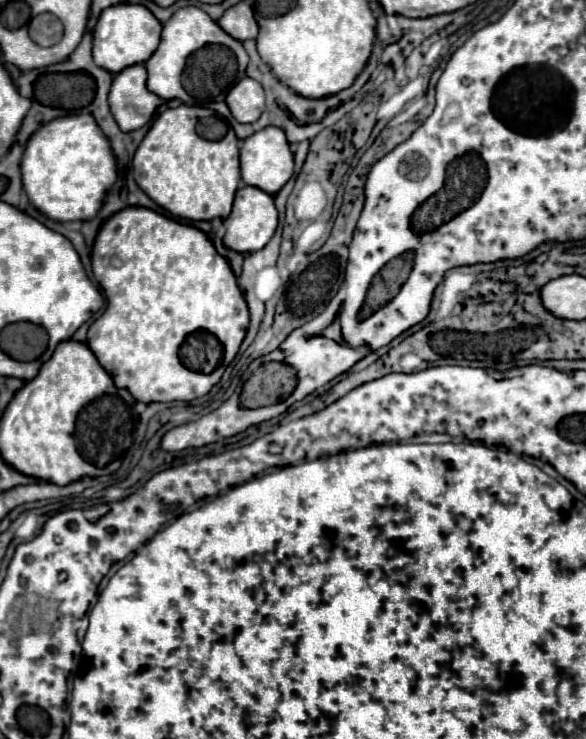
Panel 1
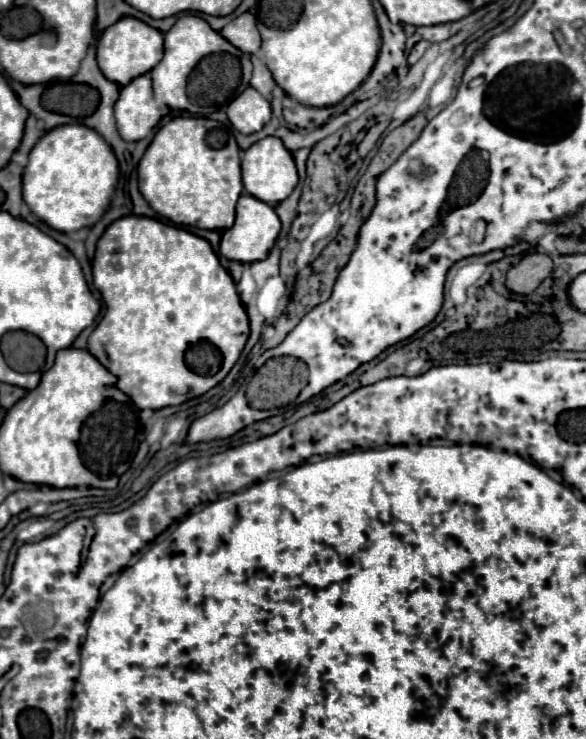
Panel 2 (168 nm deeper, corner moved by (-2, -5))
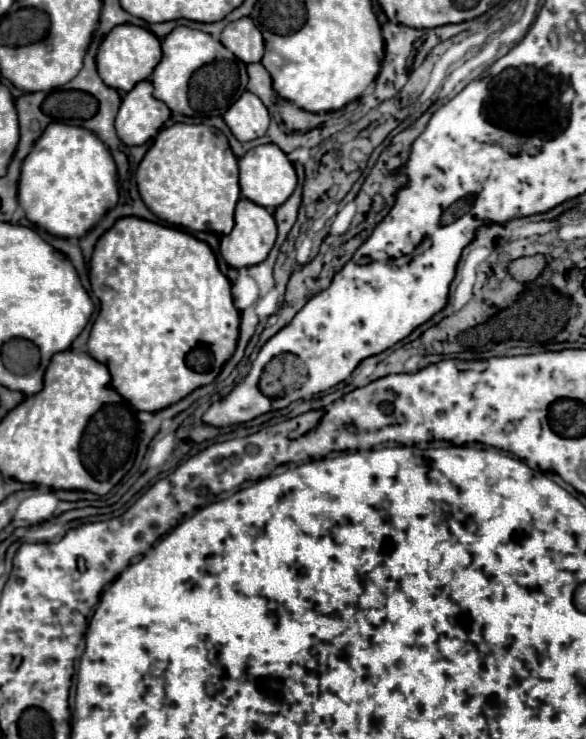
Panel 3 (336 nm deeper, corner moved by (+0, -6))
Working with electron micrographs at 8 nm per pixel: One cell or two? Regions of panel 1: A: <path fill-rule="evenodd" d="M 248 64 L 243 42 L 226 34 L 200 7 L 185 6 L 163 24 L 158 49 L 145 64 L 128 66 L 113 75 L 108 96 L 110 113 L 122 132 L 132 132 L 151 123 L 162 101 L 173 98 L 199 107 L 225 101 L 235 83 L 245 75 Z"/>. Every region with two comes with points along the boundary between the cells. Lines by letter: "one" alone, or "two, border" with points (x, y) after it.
A: two, border (143, 64), (146, 71), (146, 87), (162, 100)

